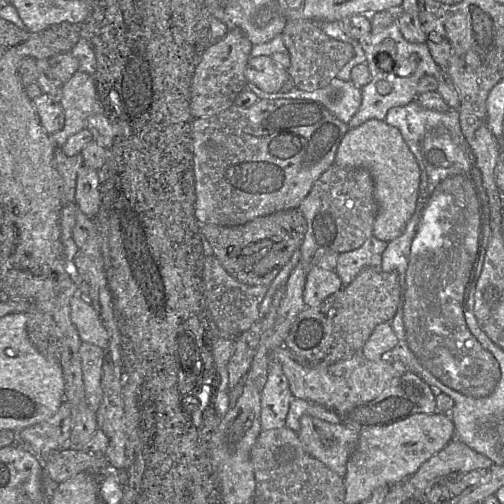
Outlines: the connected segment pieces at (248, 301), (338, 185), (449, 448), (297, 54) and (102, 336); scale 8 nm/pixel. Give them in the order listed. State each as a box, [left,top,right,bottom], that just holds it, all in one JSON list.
[[203,255,269,338],[297,164,377,270],[407,437,492,492],[282,20,354,92],[70,294,109,349]]

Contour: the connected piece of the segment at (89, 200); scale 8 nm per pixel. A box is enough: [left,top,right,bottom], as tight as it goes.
[75,165,101,219]

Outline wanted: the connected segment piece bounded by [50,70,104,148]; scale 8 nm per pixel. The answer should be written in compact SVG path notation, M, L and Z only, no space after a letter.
M78 70L62 85L59 102L64 111L64 126L59 132L50 135L57 148L86 129L90 116L104 113L93 75Z

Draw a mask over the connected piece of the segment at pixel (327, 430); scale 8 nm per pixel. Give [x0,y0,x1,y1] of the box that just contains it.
[297,414,359,478]

